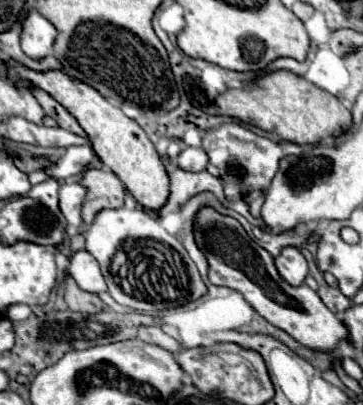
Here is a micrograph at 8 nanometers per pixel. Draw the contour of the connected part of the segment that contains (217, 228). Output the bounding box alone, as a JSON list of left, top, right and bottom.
[193,206,347,352]

